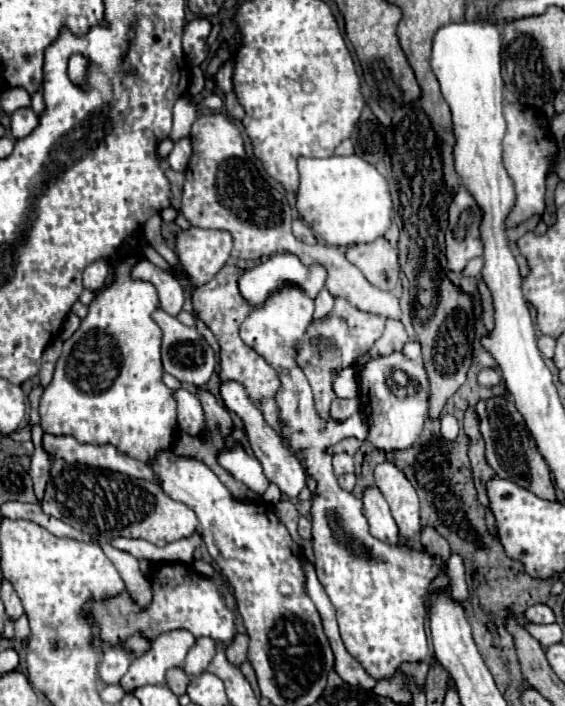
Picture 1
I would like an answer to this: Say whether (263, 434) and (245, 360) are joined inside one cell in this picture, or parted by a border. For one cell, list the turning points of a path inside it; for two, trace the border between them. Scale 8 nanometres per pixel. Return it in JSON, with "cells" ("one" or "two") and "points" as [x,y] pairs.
{"cells":"two","points":[[230,381],[241,383],[241,386],[245,387],[249,398],[252,398],[252,401],[260,408],[261,414],[263,414],[268,425],[279,432]]}

